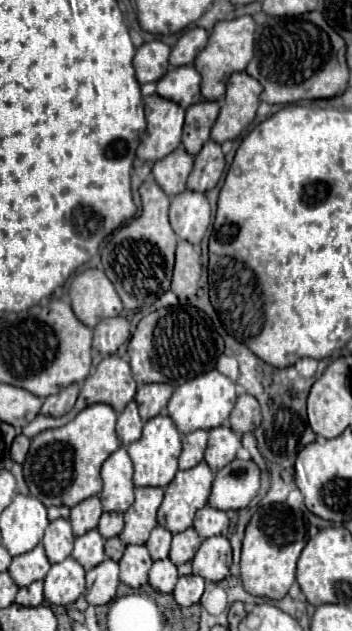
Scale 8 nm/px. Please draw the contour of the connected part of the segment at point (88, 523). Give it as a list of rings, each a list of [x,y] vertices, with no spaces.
[[[91,496],[91,498],[79,502],[77,506],[73,506],[71,518],[69,518],[69,522],[73,526],[73,534],[81,536],[81,534],[97,528],[101,514],[103,514],[103,506],[97,496]]]

